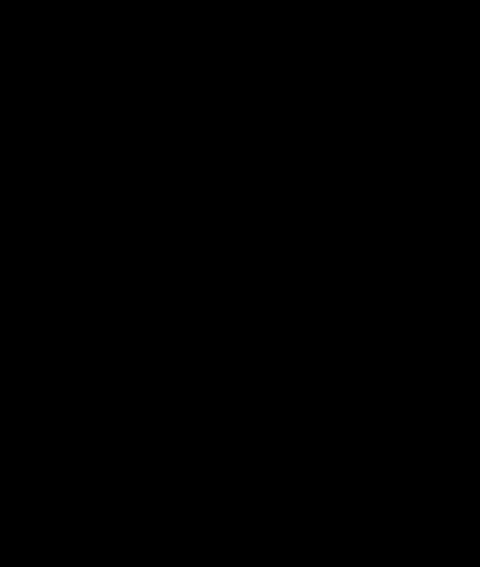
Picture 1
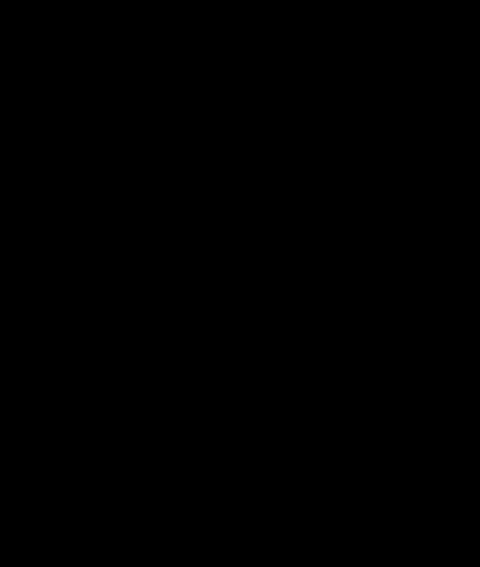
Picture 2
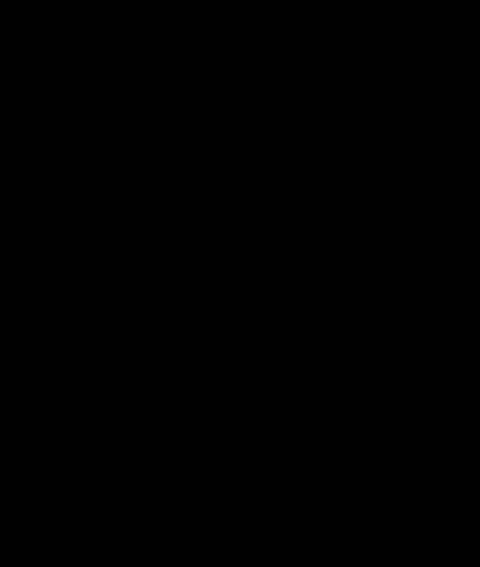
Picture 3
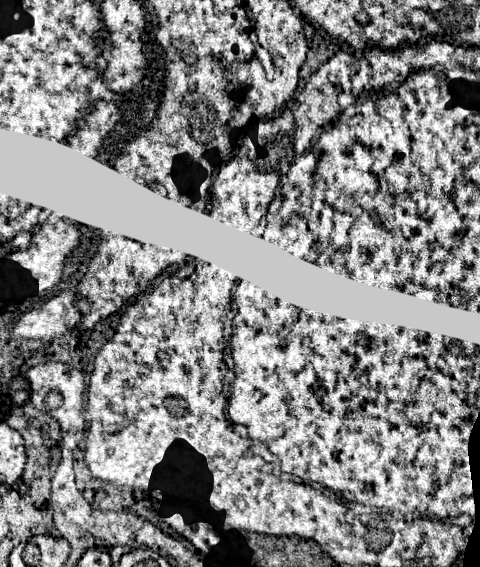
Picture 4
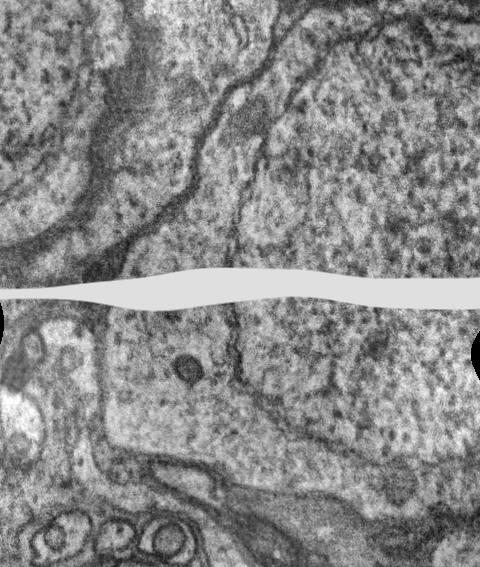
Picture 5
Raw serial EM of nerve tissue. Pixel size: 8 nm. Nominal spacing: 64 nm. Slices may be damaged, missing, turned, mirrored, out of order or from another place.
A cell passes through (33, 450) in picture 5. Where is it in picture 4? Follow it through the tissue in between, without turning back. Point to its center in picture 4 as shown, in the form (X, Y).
(2, 448)

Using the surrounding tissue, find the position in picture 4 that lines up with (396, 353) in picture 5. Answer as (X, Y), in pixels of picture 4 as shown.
(385, 412)

